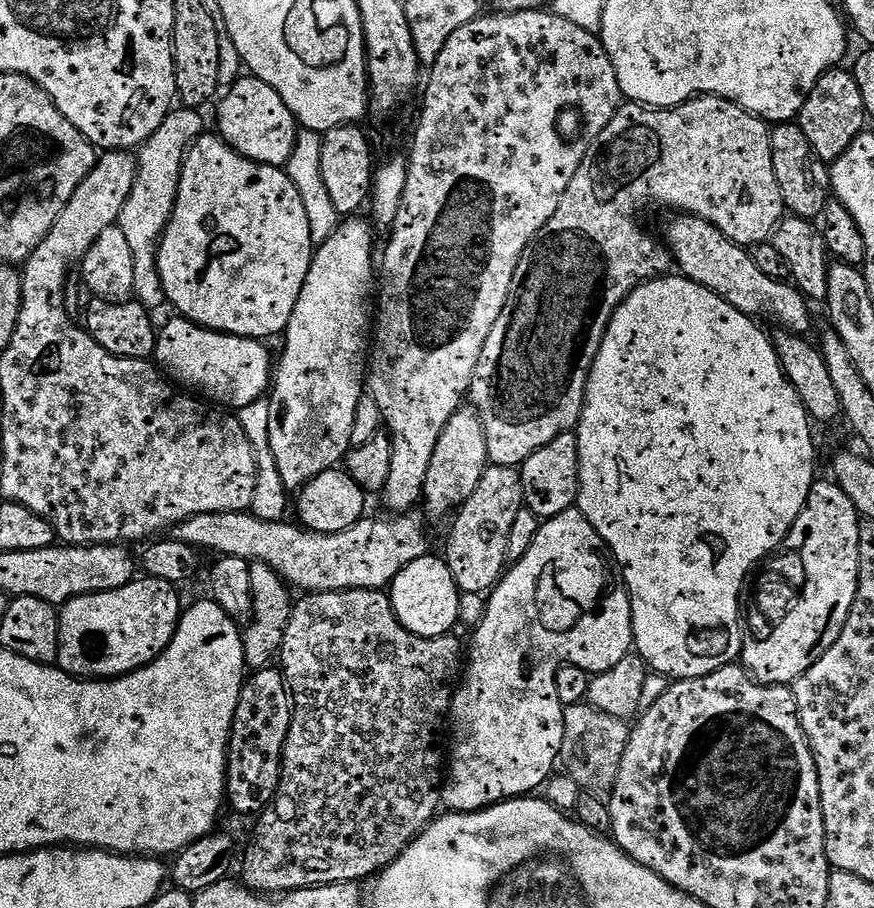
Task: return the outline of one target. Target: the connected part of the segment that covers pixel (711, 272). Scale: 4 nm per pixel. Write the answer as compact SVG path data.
M680 214L668 228L668 242L680 263L679 271L696 284L706 286L724 300L729 300L738 310L753 318L769 316L796 332L804 332L812 324L808 313L809 301L791 283L779 284L772 276L767 276L756 265L747 247L729 240L720 229L712 225L711 219L702 216Z

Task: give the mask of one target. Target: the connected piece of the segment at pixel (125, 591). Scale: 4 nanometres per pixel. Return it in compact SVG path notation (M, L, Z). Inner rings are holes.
M153 578L137 579L135 582L122 586L118 590L109 592L95 592L89 596L79 596L71 600L69 604L63 605L60 612L60 655L58 657L59 667L65 672L71 672L73 676L87 678L90 680L110 680L117 676L129 676L131 672L136 672L143 668L145 664L152 664L159 656L164 655L164 651L172 645L172 639L175 638L178 629L182 624L182 607L180 608L180 596L177 585L169 581L157 580Z

